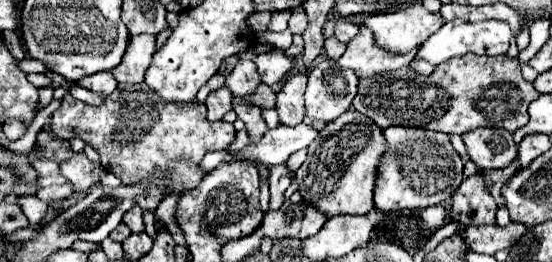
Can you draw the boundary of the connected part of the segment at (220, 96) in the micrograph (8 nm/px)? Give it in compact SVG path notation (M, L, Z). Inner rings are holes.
M219 88L219 90L211 92L205 100L207 118L209 120L221 120L225 116L225 112L231 110L231 100L233 100L233 94L227 88Z

